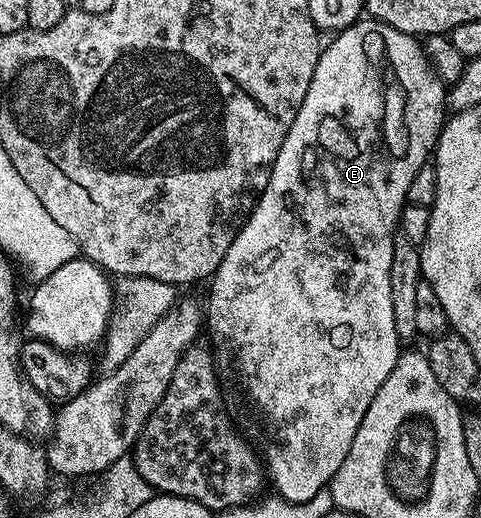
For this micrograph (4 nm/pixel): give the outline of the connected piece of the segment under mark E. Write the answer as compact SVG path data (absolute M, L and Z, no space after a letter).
M367 16L361 17L353 26L347 26L345 30L339 31L333 38L336 39L329 46L327 43L320 51L318 68L314 68L314 76L310 80L310 88L306 88L306 100L302 100L302 108L298 108L298 116L294 116L294 124L290 124L290 132L286 132L286 140L282 140L282 148L274 160L266 188L257 198L256 207L252 209L252 213L249 214L244 222L243 228L234 236L234 244L230 244L222 264L218 264L215 274L210 279L212 291L208 294L208 306L206 302L206 334L212 337L210 346L214 351L214 361L219 373L224 376L229 374L236 381L237 388L248 397L249 404L256 409L256 414L260 417L261 424L276 437L265 440L264 450L262 446L262 461L266 467L267 481L270 486L273 486L272 490L279 497L290 502L307 501L317 495L318 492L325 490L331 483L334 472L338 472L338 468L342 468L342 460L346 460L346 452L350 452L350 444L354 444L354 436L362 424L362 416L366 416L366 408L370 408L370 400L374 400L374 396L378 393L378 388L382 388L386 376L390 376L390 372L394 369L394 364L402 352L400 337L398 332L394 332L394 304L390 301L390 256L394 256L394 240L398 233L400 213L404 211L408 200L410 183L413 182L418 168L422 168L429 161L433 151L435 151L436 142L440 138L440 132L443 130L446 121L446 113L444 114L444 110L446 111L446 83L436 75L436 70L433 68L432 63L429 62L423 45L417 39L411 38L406 32L398 32L394 28L390 28L390 24L382 24L377 18L369 18Z

